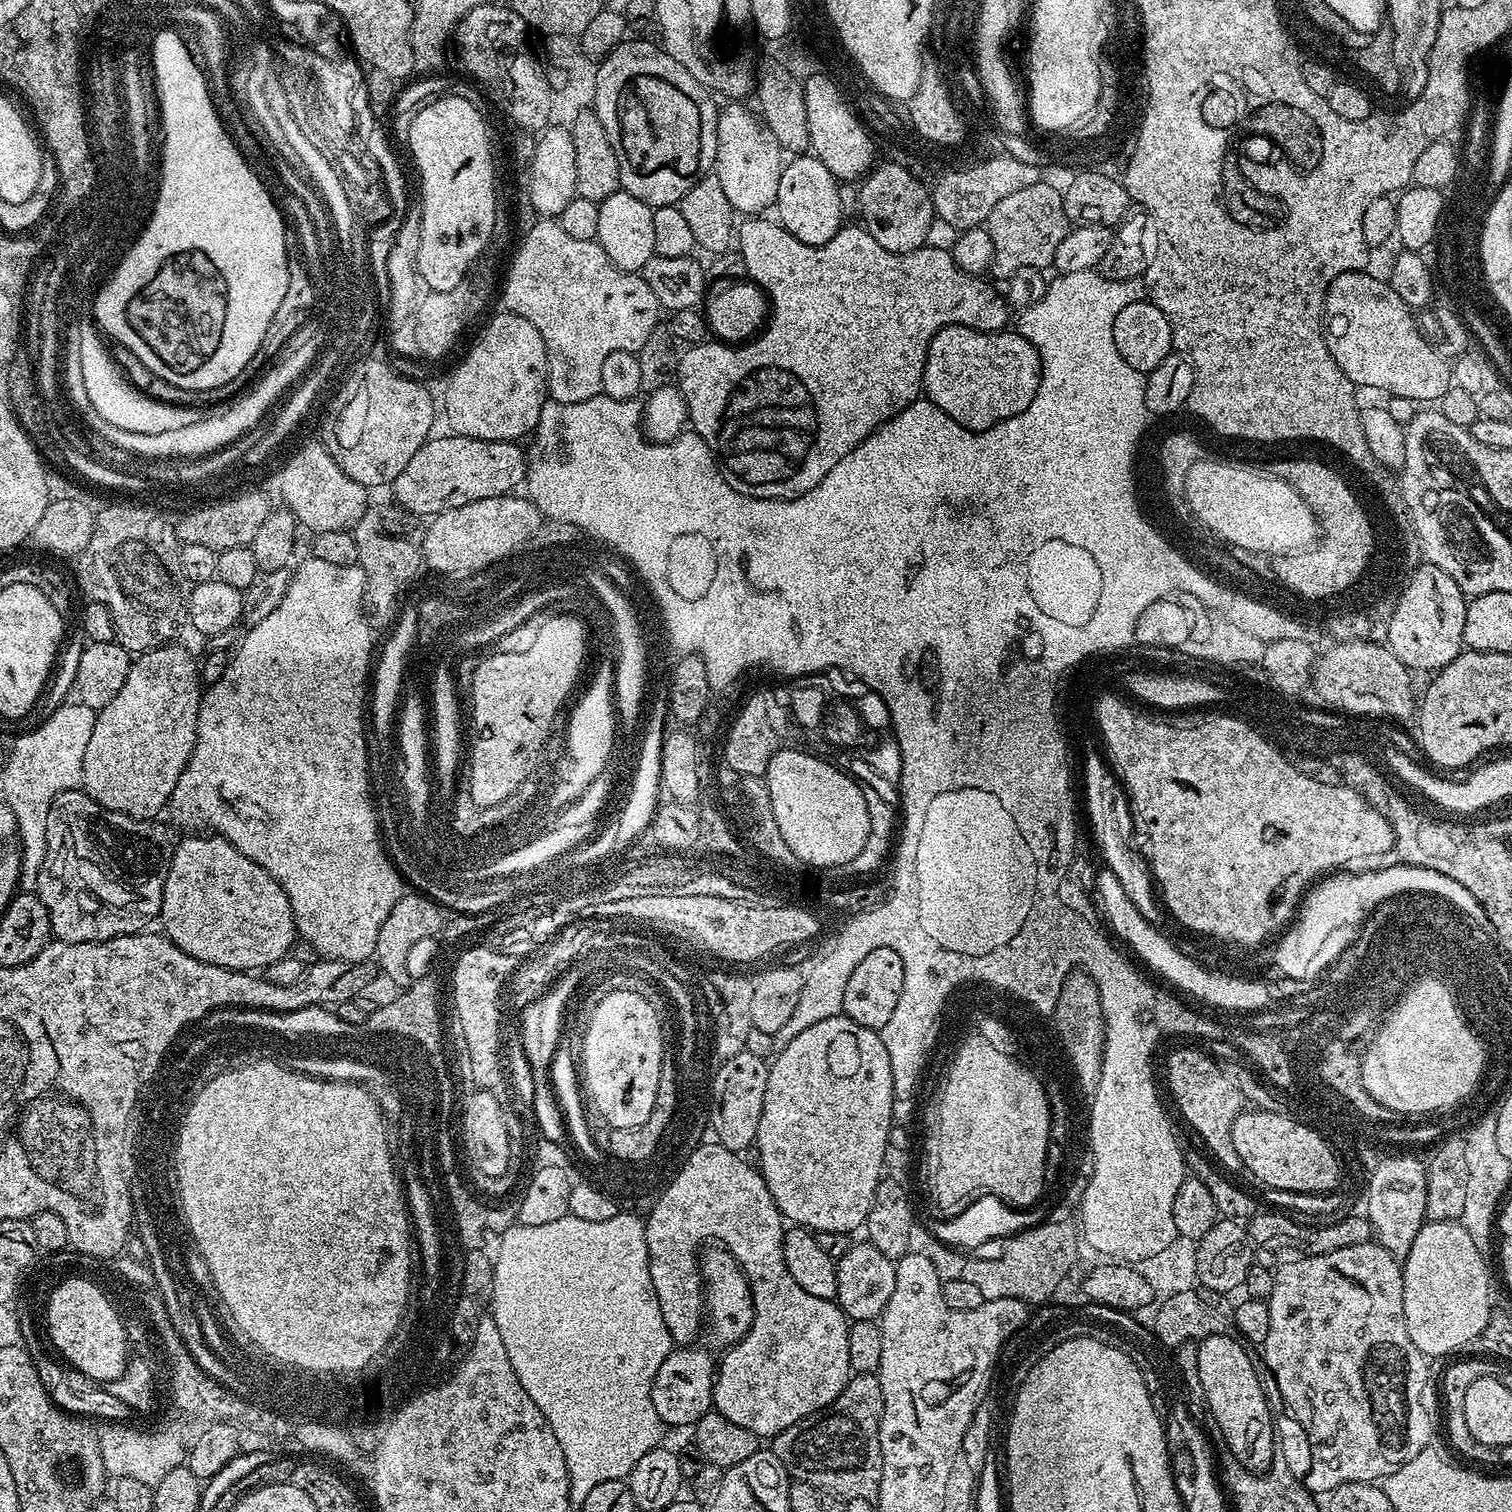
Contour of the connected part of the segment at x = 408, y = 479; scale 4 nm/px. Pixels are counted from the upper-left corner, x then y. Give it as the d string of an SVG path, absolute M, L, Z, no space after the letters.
M447 435L425 440L418 454L410 458L406 470L392 481L390 491L396 495L395 503L404 511L417 518L431 518L482 498L515 493L519 489L516 487L525 483L526 452L519 448L519 443Z

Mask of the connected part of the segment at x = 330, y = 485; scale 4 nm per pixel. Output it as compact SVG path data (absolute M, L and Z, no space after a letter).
M319 440L304 444L284 464L280 472L280 496L283 507L293 513L301 525L313 533L330 530L349 531L356 527L362 514L370 507L369 489L350 478L334 462L334 458Z

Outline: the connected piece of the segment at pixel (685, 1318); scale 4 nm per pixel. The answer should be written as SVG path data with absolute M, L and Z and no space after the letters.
M709 1146L701 1152L696 1151L696 1155L690 1155L685 1160L684 1166L677 1176L678 1179L675 1180L675 1184L672 1184L672 1188L659 1199L644 1220L646 1250L648 1251L648 1265L650 1266L650 1282L654 1282L654 1294L658 1294L658 1307L662 1309L662 1319L666 1321L666 1330L670 1330L673 1345L688 1346L695 1341L692 1339L695 1338L700 1324L702 1328L702 1321L706 1316L704 1306L705 1289L702 1287L702 1273L698 1267L698 1253L701 1251L700 1243L703 1240L716 1239L712 1241L723 1245L726 1251L740 1263L740 1269L744 1272L744 1277L748 1279L748 1289L752 1291L752 1325L741 1340L736 1341L735 1344L725 1351L728 1353L721 1360L719 1357L712 1386L712 1403L715 1411L721 1412L726 1418L730 1418L730 1422L735 1422L737 1426L746 1426L746 1430L750 1430L755 1436L761 1438L774 1437L782 1430L786 1430L786 1426L794 1426L802 1418L806 1418L815 1412L821 1412L823 1408L830 1406L834 1402L834 1398L838 1398L838 1394L842 1394L842 1390L848 1385L850 1373L852 1372L852 1367L850 1366L850 1342L848 1341L850 1321L835 1300L814 1298L814 1294L806 1294L806 1290L802 1290L802 1286L798 1286L798 1282L794 1282L794 1277L790 1275L790 1270L786 1270L786 1258L782 1254L786 1221L781 1216L778 1206L766 1186L764 1177L760 1175L753 1165L744 1161L743 1155L731 1152L728 1148Z

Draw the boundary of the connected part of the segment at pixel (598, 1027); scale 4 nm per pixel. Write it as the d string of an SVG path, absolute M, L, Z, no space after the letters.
M624 991L609 992L609 998L600 1004L588 1031L588 1041L578 1050L578 1068L582 1073L582 1088L587 1099L600 1111L609 1129L641 1127L654 1108L659 1086L660 1037L656 1026L655 1006L651 1000L640 1000Z

